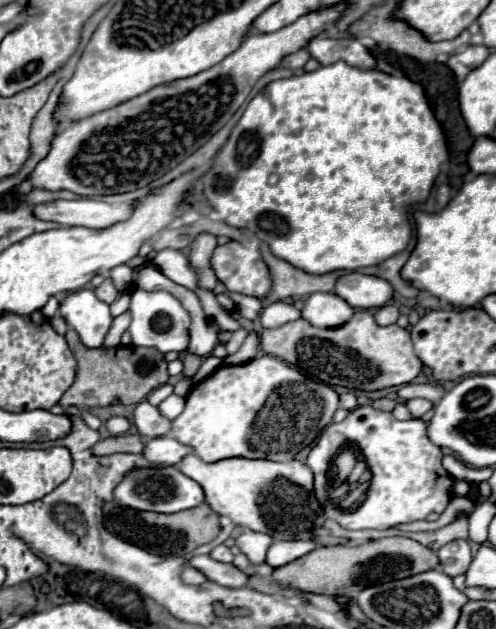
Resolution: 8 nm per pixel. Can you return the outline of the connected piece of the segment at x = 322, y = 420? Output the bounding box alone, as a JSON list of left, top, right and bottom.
[173,354,339,462]

